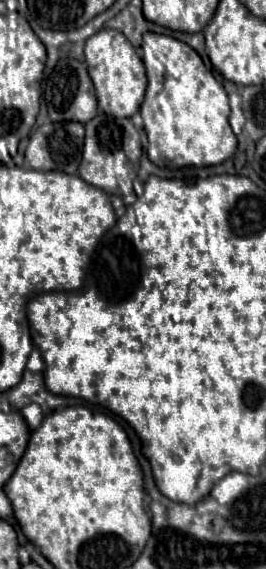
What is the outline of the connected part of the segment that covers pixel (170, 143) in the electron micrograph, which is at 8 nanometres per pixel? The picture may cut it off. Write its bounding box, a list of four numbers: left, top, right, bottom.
[140,32,238,168]

